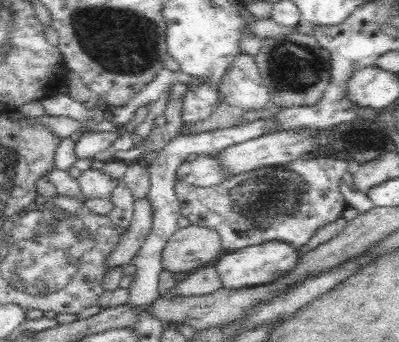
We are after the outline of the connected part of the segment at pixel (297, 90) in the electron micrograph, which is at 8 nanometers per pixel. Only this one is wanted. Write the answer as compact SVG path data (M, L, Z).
M294 33L281 38L263 38L259 40L260 50L256 64L263 80L263 85L271 94L272 104L290 108L291 106L314 106L325 95L331 82L330 52L318 44L313 35Z

